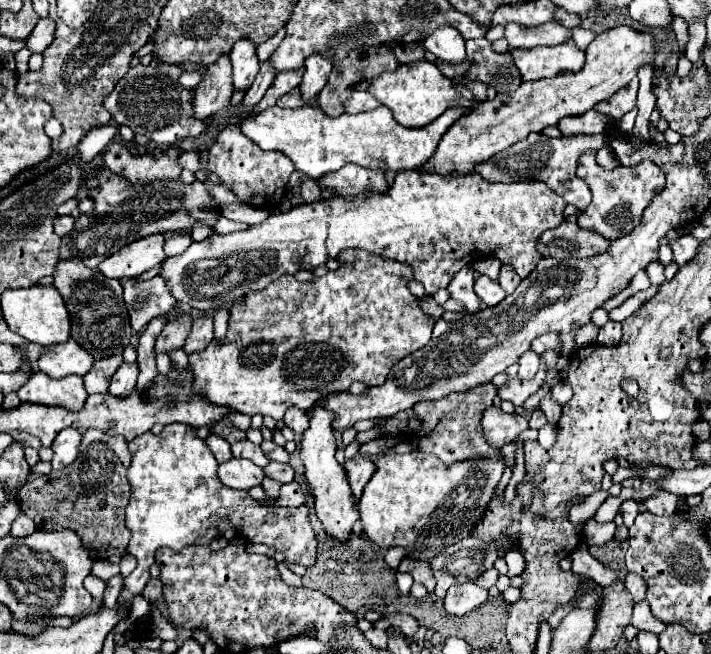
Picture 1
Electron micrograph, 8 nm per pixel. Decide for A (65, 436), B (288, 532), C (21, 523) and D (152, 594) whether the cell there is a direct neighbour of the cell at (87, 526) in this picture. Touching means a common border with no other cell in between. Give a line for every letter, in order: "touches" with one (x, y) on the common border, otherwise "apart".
A: touches (74, 459)
B: touches (129, 496)
C: touches (30, 518)
D: apart

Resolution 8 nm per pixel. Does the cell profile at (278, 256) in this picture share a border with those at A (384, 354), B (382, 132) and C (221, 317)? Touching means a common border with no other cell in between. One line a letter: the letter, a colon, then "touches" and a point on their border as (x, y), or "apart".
A: touches (380, 256)
B: touches (409, 169)
C: touches (219, 309)

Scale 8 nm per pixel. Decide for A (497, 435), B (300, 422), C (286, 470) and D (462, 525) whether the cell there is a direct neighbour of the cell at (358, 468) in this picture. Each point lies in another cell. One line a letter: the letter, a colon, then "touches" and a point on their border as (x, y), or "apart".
A: apart
B: apart
C: apart
D: touches (370, 478)

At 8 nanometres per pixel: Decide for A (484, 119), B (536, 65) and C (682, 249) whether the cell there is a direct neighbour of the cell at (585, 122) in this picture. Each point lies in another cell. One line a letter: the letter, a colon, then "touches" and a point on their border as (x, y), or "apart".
A: touches (574, 116)
B: apart
C: apart

